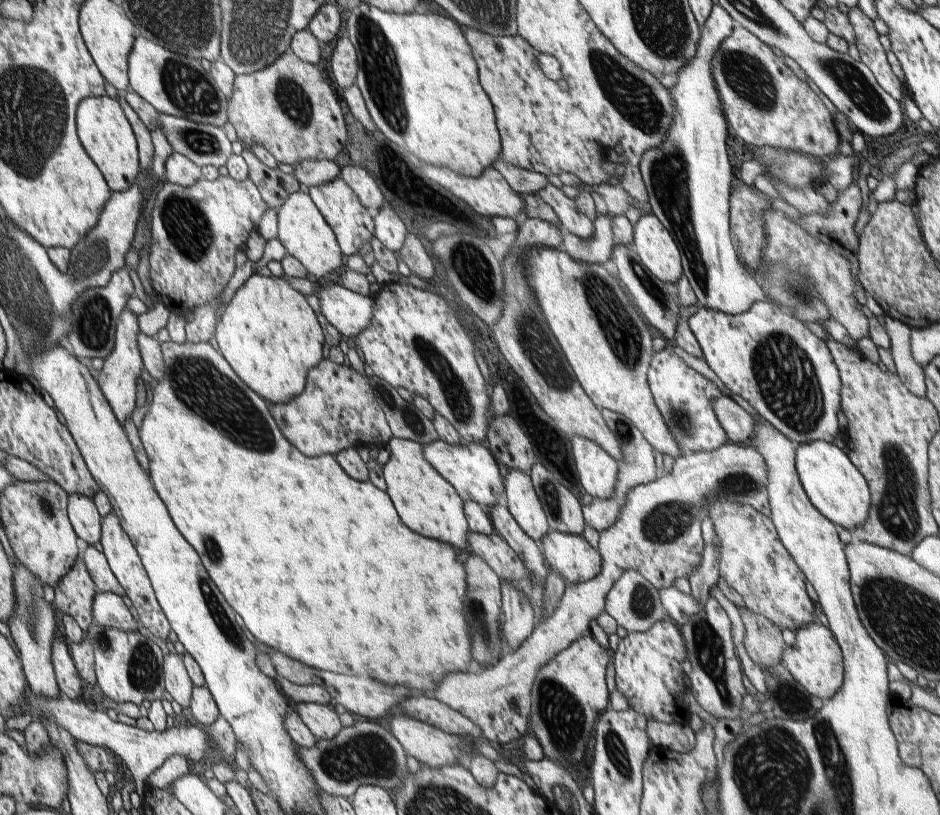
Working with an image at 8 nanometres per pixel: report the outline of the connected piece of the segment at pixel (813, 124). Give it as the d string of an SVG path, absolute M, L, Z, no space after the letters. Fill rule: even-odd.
M734 26L713 58L713 77L729 128L754 147L792 149L816 158L838 154L841 138L820 96L777 56L770 45L742 26Z

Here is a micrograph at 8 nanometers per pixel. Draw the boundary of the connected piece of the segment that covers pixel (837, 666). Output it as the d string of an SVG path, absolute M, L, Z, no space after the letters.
M820 622L810 623L794 632L797 642L794 648L786 647L782 664L791 672L797 682L811 695L819 699L831 699L843 685L843 652L834 633Z

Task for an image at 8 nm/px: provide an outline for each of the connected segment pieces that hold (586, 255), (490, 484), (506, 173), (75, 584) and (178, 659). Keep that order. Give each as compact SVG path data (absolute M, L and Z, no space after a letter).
M608 213L604 219L594 222L595 231L592 238L583 239L570 232L563 234L563 250L576 260L587 263L610 265L614 242L612 225L613 214Z
M440 439L424 445L423 451L429 463L461 493L462 500L476 501L487 510L499 504L498 500L504 494L505 482L498 470L497 460L486 443L460 442L451 445Z
M497 160L492 166L502 174L509 182L509 185L521 196L526 194L534 195L546 185L551 184L546 175L518 168L516 165L511 165L504 160Z
M78 558L54 589L53 603L60 613L72 615L84 632L96 623L93 608L98 588L84 559Z
M178 653L166 655L163 658L163 673L165 689L168 691L168 694L184 710L188 710L194 684L185 667L183 657Z

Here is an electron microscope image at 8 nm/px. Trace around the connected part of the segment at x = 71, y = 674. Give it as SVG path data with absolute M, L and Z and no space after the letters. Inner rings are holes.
M57 640L53 644L53 660L61 694L73 701L82 700L82 690L84 690L82 679L76 670L66 644L62 640Z

